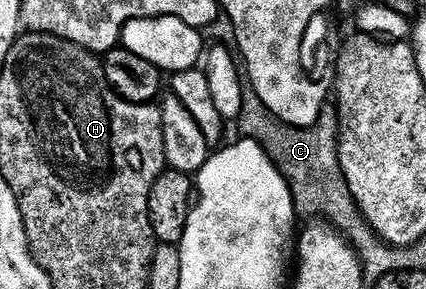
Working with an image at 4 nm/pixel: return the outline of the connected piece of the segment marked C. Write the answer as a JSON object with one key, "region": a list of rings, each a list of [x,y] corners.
{"region":[[[246,88],[242,91],[242,103],[240,104],[239,114],[236,119],[236,125],[242,129],[241,133],[254,142],[262,145],[262,150],[272,159],[274,167],[280,171],[286,178],[286,183],[290,186],[290,195],[294,198],[294,209],[299,215],[310,214],[306,216],[318,216],[323,210],[327,214],[325,217],[333,224],[334,228],[340,231],[357,249],[360,251],[360,258],[363,263],[369,264],[374,258],[374,242],[376,235],[365,222],[354,205],[354,198],[350,195],[348,184],[344,180],[344,172],[340,168],[338,159],[338,120],[337,117],[330,116],[319,117],[313,126],[293,126],[284,120],[280,120],[256,96],[256,92]]]}

